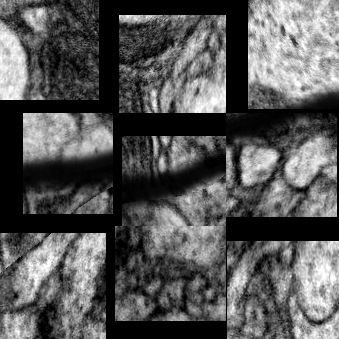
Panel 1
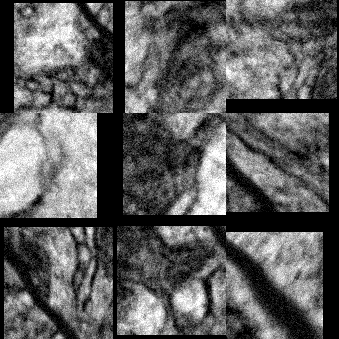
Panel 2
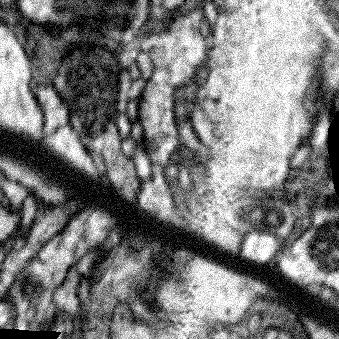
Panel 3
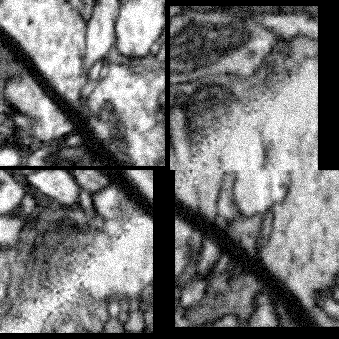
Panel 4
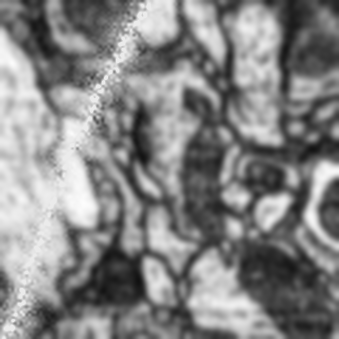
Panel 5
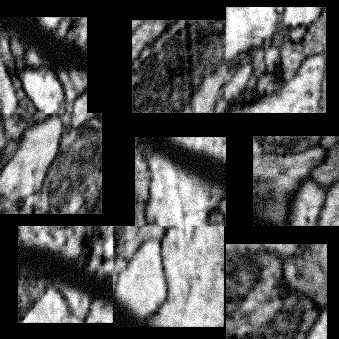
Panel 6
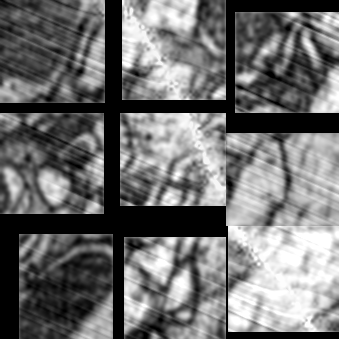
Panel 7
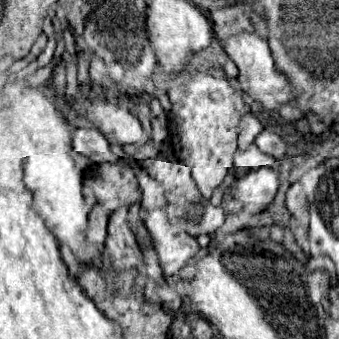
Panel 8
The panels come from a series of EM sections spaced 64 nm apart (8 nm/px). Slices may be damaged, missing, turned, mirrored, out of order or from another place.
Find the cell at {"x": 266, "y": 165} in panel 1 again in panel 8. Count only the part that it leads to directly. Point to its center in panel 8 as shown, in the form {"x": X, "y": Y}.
{"x": 257, "y": 185}

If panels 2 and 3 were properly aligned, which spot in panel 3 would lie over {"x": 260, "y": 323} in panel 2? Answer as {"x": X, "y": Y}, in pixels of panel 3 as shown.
{"x": 283, "y": 165}

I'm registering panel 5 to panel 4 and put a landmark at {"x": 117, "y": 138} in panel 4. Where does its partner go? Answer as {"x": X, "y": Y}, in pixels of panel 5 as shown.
{"x": 182, "y": 136}

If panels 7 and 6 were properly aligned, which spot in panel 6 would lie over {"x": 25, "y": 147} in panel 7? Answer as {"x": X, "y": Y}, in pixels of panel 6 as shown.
{"x": 9, "y": 45}

